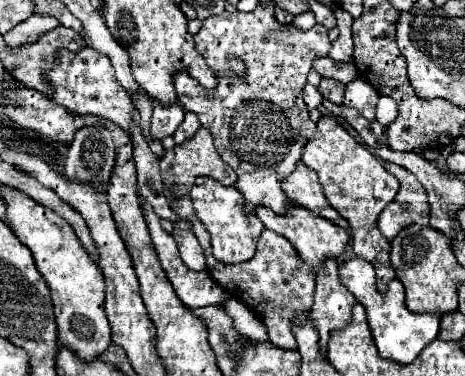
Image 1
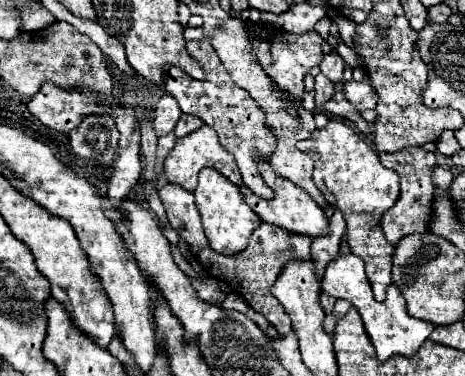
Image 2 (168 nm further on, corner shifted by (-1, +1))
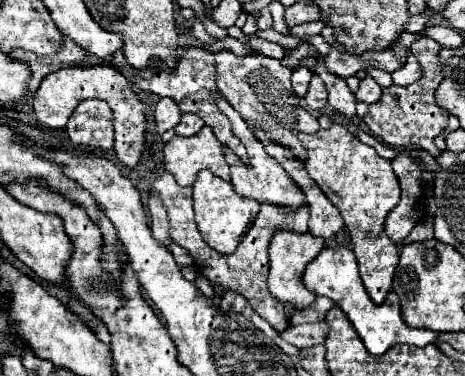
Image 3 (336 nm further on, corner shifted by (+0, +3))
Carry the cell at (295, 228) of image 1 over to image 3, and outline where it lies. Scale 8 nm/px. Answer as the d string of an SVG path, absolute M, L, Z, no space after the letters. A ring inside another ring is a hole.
M213 93L215 97L215 103L219 107L219 111L231 121L231 129L233 129L233 135L239 137L239 141L245 145L247 149L247 163L243 163L229 147L223 147L223 155L225 155L225 161L229 163L229 169L231 169L231 183L235 187L235 191L243 197L253 197L257 199L259 203L271 203L271 205L283 205L283 207L291 207L291 209L297 209L299 205L303 205L305 201L305 195L301 193L301 189L287 177L285 169L273 159L267 155L267 151L263 149L263 145L259 141L255 141L255 135L247 129L247 123L243 121L243 117L227 103L227 99L221 95L221 93Z

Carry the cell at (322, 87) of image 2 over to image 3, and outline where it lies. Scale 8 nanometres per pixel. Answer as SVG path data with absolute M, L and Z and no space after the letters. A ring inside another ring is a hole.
M313 77L309 83L309 91L305 95L305 103L309 109L321 109L327 103L327 89L323 85L323 81L319 81L319 77Z

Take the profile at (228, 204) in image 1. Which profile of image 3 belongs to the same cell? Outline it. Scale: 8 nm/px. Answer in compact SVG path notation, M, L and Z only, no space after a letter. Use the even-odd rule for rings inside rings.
M203 169L193 183L193 209L195 209L195 223L203 237L203 241L213 247L215 251L229 255L237 249L241 237L247 233L251 223L259 213L259 203L251 197L241 197L233 191L229 181L215 177L211 171Z

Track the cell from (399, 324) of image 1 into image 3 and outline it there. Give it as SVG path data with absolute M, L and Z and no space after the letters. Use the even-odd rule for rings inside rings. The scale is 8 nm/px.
M345 245L325 247L305 267L305 271L303 271L303 285L311 293L329 297L337 307L341 307L341 311L347 315L347 319L351 321L351 325L355 327L359 339L363 341L363 345L367 347L367 351L371 355L383 355L395 343L407 343L407 345L415 345L415 347L425 347L427 343L433 343L437 339L435 331L429 331L429 329L411 329L411 327L407 327L403 323L399 297L393 291L387 295L383 305L375 305L369 299L363 283L361 283L361 277L359 277L357 259L355 259L353 251L349 247L345 247Z

